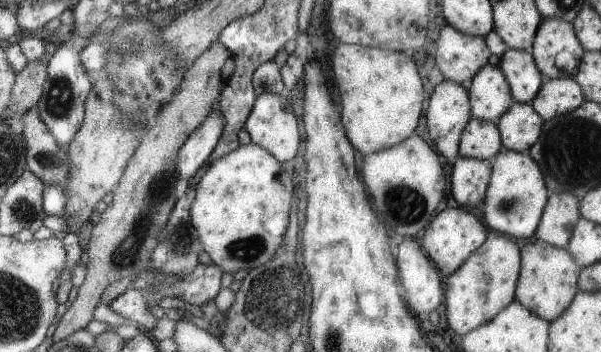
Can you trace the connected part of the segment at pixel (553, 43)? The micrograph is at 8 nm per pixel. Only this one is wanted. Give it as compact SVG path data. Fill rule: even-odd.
M543 18L531 53L545 79L568 76L561 68L557 68L557 54L565 48L577 60L577 64L583 60L585 50L575 26L563 18Z

